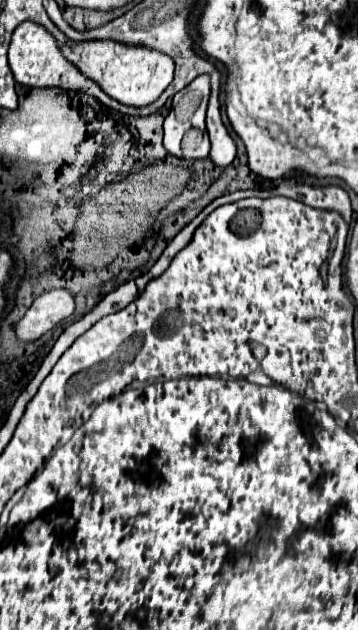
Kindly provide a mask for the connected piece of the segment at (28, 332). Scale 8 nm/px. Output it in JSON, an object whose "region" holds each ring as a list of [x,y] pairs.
{"region":[[[65,289],[47,291],[39,295],[25,317],[17,323],[17,337],[23,343],[39,339],[43,333],[55,327],[55,323],[61,323],[63,319],[69,319],[73,315],[75,301],[71,293]]]}

